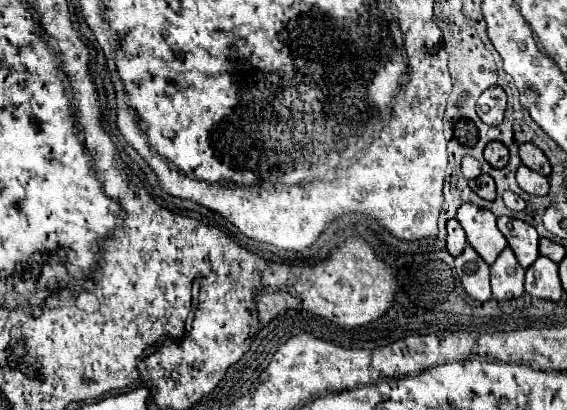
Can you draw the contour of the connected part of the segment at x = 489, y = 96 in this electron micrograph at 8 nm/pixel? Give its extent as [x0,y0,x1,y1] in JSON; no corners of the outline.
[476,86,506,126]

